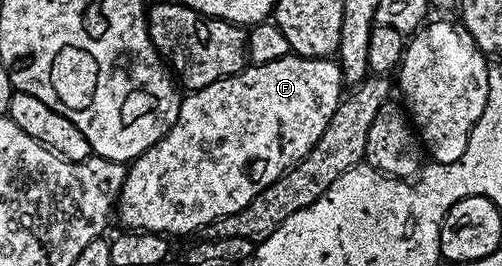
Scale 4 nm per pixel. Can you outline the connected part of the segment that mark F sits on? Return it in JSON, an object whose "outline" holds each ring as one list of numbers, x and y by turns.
{"outline":[[293,53,281,60,273,60,269,64,248,65,239,74,217,80,200,90,190,91,186,95,187,98,184,97,180,101,177,120,169,127,167,134,157,144,150,146,140,158,134,159,127,166,127,179,123,181,117,203,117,222,123,225,120,227,127,230,148,230,154,234,172,236,171,234,191,234,194,230,201,229,202,226,210,227,218,218,223,218,227,214,241,212,241,208,245,208,249,204,249,200,253,200,253,196,257,196,262,190,269,188,269,184,273,184,273,180,277,180,290,166,300,162,311,151,313,144,317,144,317,140,321,140,321,132,325,132,325,128,329,124,333,112,339,107,344,94,345,83,338,61,332,60,330,57,301,58,298,54]]}

